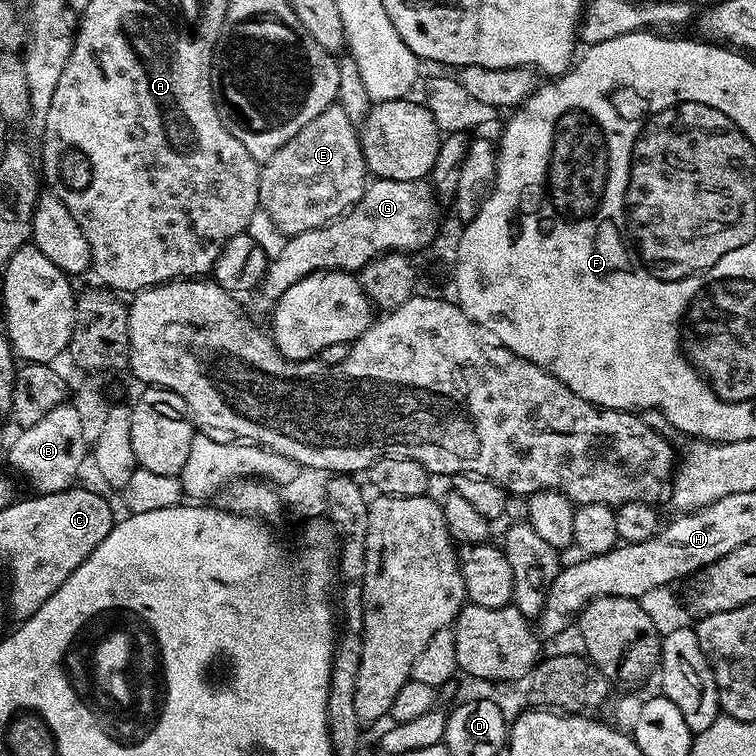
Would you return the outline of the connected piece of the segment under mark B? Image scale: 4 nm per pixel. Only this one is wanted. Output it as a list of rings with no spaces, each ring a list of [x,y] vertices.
[[[72,402],[59,404],[42,422],[21,428],[15,433],[16,441],[8,448],[8,464],[17,477],[29,484],[33,493],[61,492],[77,483],[76,475],[84,464],[84,455],[89,455],[90,446],[82,438],[81,419]]]

